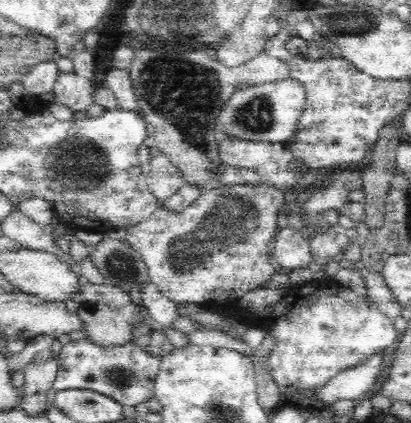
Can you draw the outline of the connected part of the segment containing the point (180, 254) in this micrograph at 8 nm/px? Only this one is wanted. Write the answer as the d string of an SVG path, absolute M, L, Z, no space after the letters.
M267 184L259 186L227 186L203 189L199 198L180 213L163 209L159 205L153 214L139 224L129 226L126 240L143 259L150 281L169 300L177 304L203 304L216 302L218 305L235 300L253 288L263 284L278 271L272 263L272 243L277 227L281 224L281 209L285 205L285 193Z

